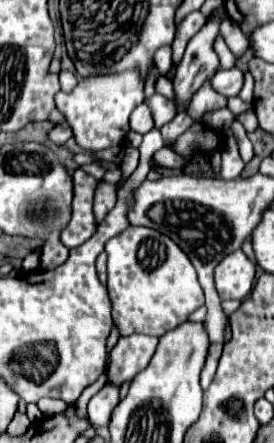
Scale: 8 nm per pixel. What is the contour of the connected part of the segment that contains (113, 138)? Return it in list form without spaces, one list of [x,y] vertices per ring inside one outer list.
[[[135,70],[109,76],[83,78],[73,92],[59,92],[55,96],[57,110],[65,116],[65,122],[73,130],[75,142],[87,152],[101,152],[113,146],[123,146],[129,134],[129,116],[143,102],[143,82]]]

